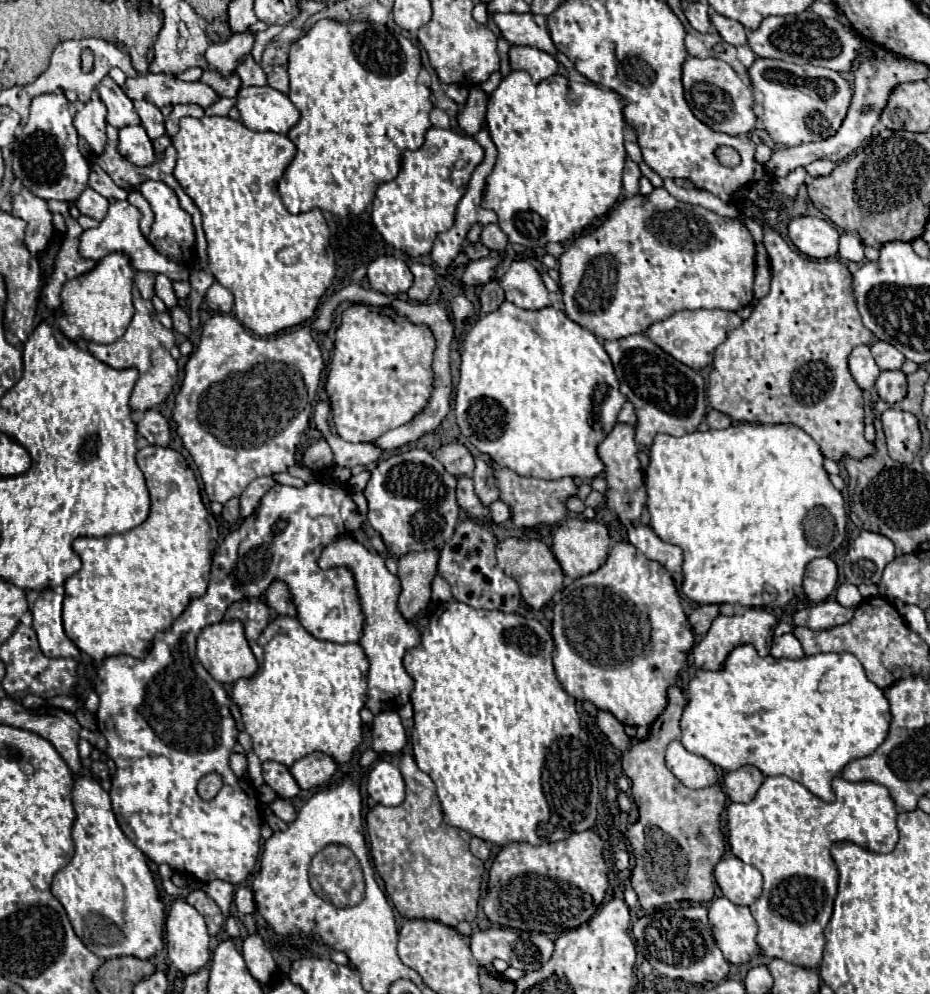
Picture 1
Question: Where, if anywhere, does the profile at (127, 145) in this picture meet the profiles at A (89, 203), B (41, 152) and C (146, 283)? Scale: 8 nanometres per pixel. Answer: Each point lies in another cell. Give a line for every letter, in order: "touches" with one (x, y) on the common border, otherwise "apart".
A: apart
B: apart
C: apart

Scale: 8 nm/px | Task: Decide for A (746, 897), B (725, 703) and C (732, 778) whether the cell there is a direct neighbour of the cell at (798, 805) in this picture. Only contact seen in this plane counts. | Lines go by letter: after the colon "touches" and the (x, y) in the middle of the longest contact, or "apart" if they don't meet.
A: touches (756, 868)
B: touches (804, 786)
C: touches (753, 798)

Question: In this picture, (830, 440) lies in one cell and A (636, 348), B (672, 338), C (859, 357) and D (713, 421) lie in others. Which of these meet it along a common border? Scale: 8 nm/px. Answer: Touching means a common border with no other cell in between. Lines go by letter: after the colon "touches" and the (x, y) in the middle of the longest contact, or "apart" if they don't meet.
A: touches (705, 392)
B: touches (723, 341)
C: touches (849, 368)
D: touches (722, 412)

